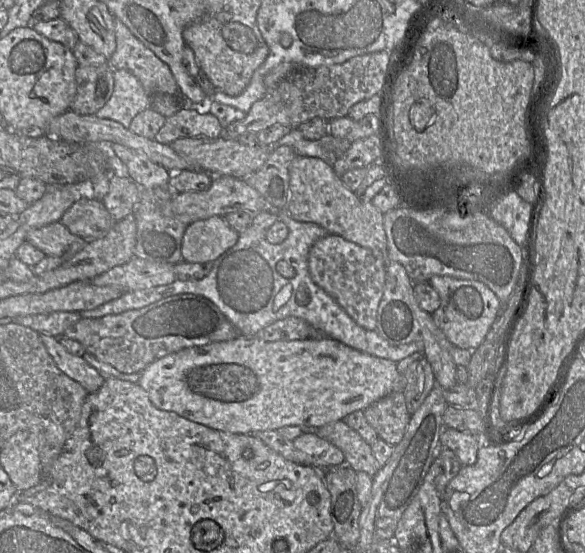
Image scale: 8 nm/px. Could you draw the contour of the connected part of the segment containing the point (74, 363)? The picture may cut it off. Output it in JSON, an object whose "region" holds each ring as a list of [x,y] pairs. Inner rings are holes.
{"region":[[[40,334],[40,339],[57,367],[70,378],[81,384],[88,393],[96,392],[103,385],[105,376],[100,374],[98,370],[92,367],[83,357],[70,353],[61,343],[61,338],[58,339],[47,334]]]}

